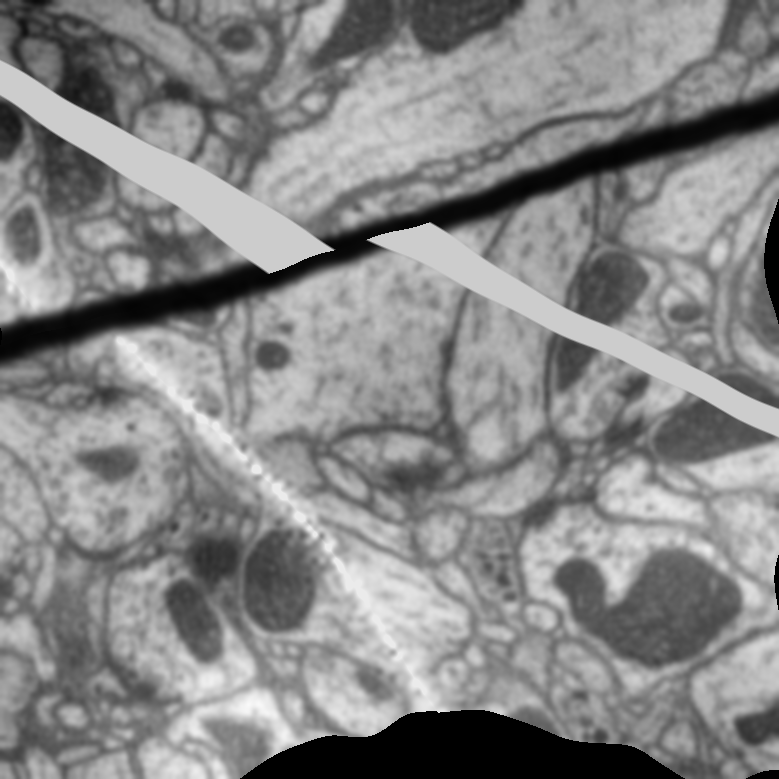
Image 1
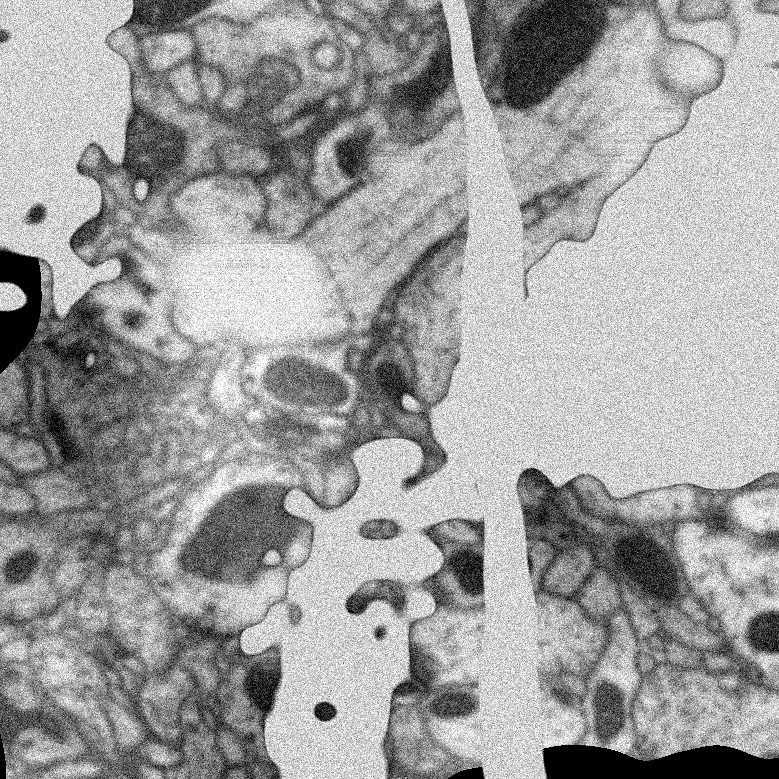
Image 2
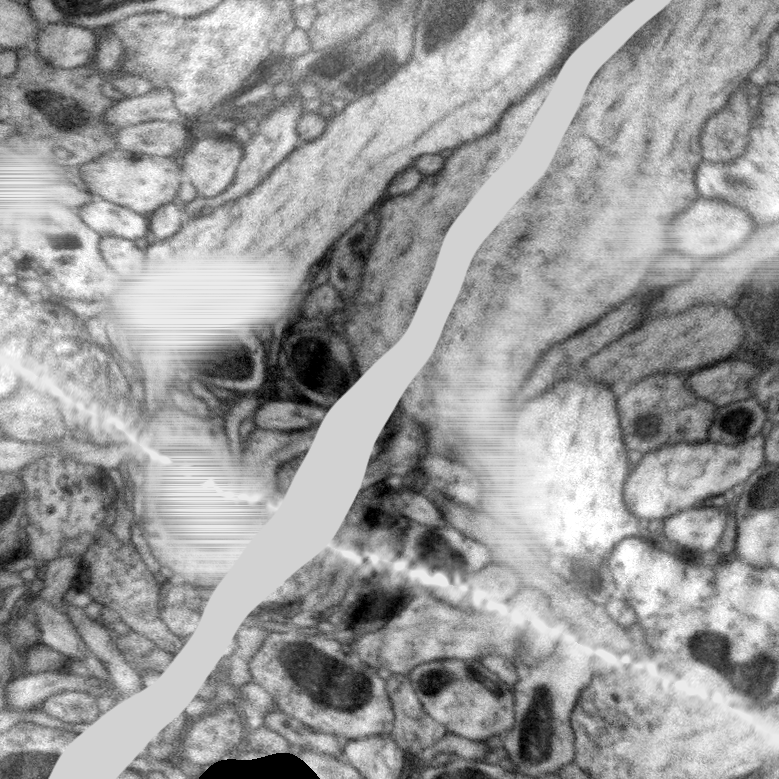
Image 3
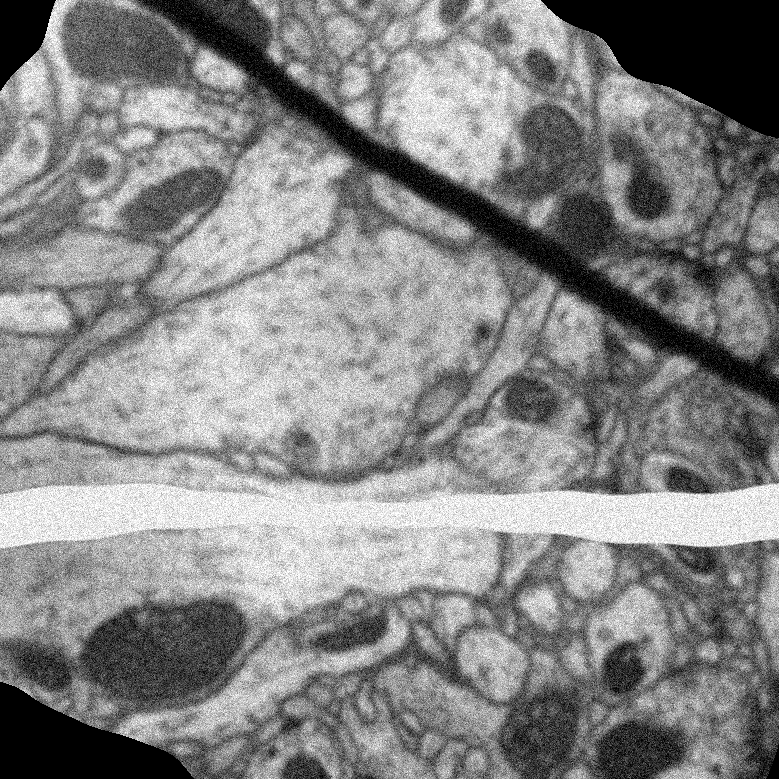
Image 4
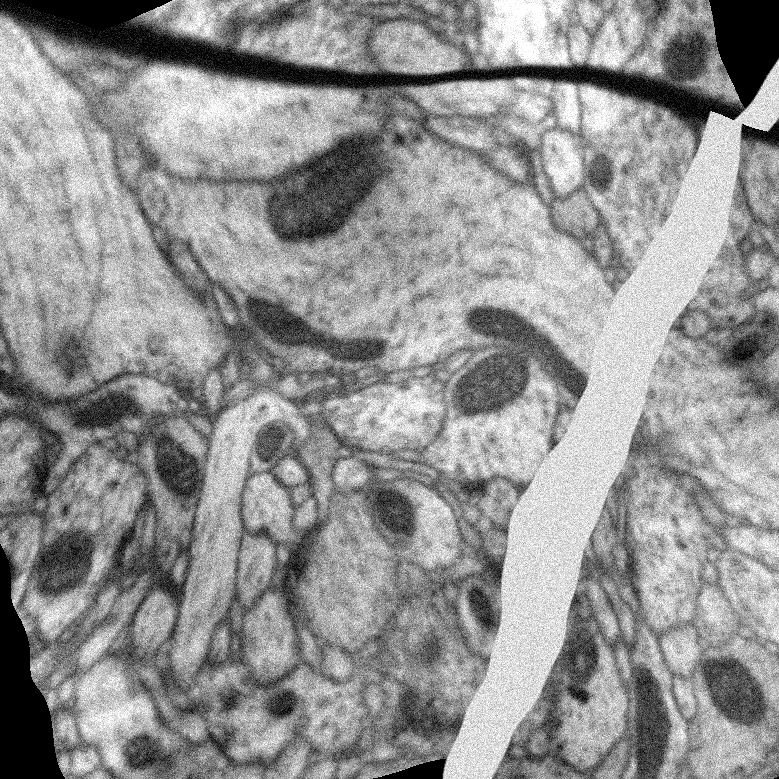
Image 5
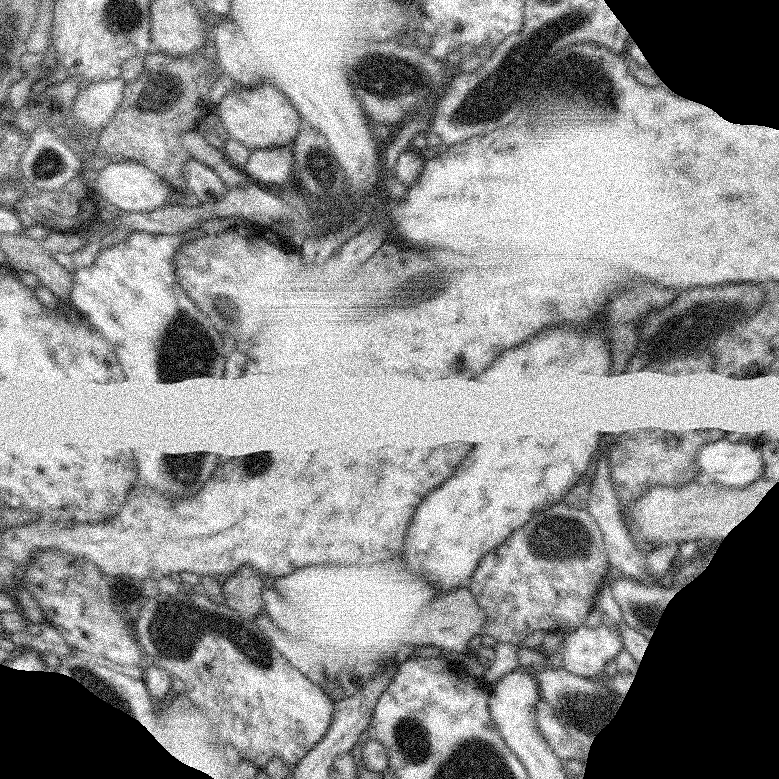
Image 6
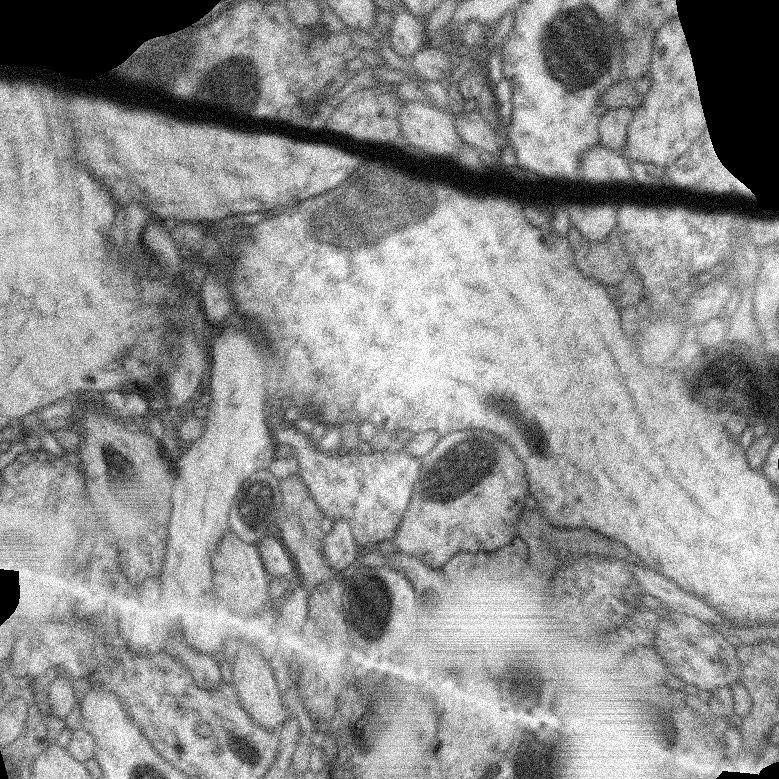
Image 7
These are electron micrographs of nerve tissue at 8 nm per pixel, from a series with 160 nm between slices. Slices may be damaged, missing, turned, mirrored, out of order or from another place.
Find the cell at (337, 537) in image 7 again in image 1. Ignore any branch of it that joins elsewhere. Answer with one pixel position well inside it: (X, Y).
(132, 273)

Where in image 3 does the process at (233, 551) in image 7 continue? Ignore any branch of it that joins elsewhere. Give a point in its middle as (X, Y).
(137, 182)

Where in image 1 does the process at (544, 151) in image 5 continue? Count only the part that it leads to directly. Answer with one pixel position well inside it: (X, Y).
(341, 476)

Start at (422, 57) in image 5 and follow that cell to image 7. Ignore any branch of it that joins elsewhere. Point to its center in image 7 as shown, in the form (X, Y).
(435, 130)

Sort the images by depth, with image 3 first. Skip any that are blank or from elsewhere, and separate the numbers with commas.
3, 2, 4, 1, 6, 5, 7

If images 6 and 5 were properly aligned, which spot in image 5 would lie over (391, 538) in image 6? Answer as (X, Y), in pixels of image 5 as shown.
(422, 152)

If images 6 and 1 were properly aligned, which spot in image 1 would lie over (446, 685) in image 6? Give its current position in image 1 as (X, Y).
(573, 523)

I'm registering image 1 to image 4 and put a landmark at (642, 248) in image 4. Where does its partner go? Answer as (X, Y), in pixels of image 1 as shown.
(150, 549)

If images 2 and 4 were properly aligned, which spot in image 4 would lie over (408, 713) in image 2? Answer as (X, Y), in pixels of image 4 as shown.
(580, 99)

